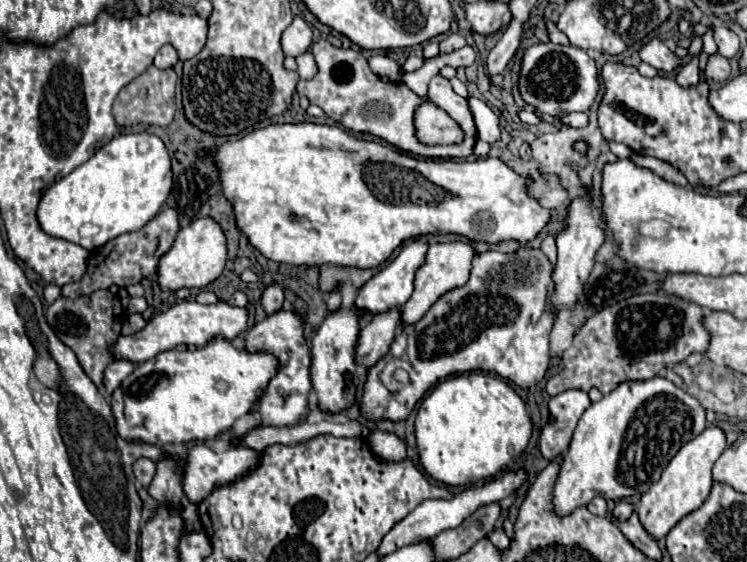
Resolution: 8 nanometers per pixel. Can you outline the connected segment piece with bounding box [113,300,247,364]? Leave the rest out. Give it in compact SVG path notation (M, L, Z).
M195 300L191 302L179 302L175 306L171 306L167 312L153 316L147 326L131 336L117 336L117 340L113 342L113 356L117 360L129 360L129 362L145 362L153 356L157 356L159 352L165 350L173 350L175 346L197 346L203 348L209 340L215 338L225 338L225 340L233 340L237 334L241 334L247 328L247 310L245 308L233 308L227 302L217 302L217 304L197 304Z

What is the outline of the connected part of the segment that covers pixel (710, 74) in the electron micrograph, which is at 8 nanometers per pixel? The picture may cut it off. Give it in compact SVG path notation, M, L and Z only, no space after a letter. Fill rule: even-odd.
M711 56L707 62L707 78L713 82L725 82L729 78L729 60L723 56Z

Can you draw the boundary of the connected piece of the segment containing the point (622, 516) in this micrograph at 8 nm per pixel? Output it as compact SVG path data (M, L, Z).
M617 502L617 506L613 508L613 516L619 520L619 522L625 522L633 512L633 504L629 502Z

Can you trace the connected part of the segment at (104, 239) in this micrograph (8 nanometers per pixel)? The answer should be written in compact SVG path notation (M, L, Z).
M147 132L121 134L115 136L109 144L105 144L101 150L97 150L85 164L81 164L71 174L49 186L39 202L37 218L47 234L75 242L85 250L93 250L105 246L109 240L121 234L143 228L161 210L171 188L173 188L171 160L161 138Z

